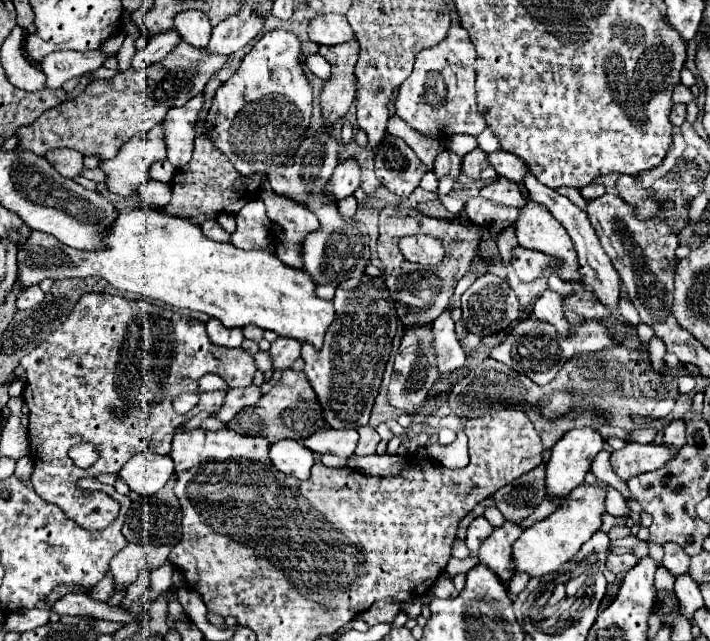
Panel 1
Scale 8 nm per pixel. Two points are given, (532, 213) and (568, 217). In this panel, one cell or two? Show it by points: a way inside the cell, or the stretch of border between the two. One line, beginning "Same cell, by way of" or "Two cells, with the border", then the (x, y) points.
Two cells, with the border (528, 198), (538, 204), (542, 204), (570, 235), (578, 255), (581, 283)

